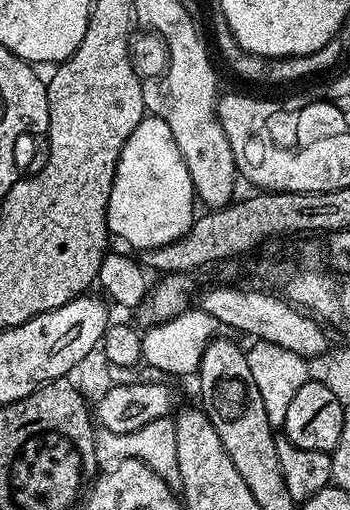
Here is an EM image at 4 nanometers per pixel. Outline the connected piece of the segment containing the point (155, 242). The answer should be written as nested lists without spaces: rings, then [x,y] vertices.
[[[147,115],[131,131],[127,143],[123,143],[123,151],[119,155],[119,163],[115,171],[115,179],[111,187],[111,195],[107,199],[107,215],[105,222],[110,234],[130,245],[128,248],[148,251],[158,249],[167,243],[175,243],[191,228],[195,220],[195,194],[191,175],[187,171],[187,163],[183,163],[183,155],[179,151],[179,143],[175,143],[175,135],[171,135],[171,127],[163,123],[163,119]]]

